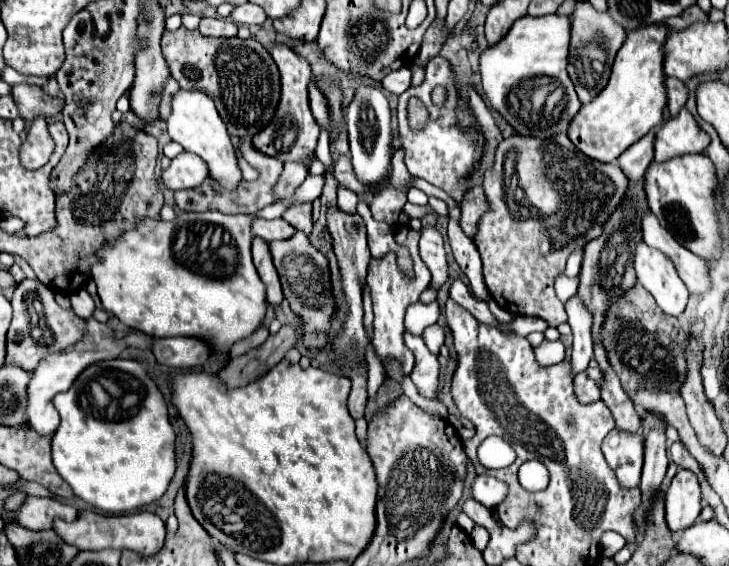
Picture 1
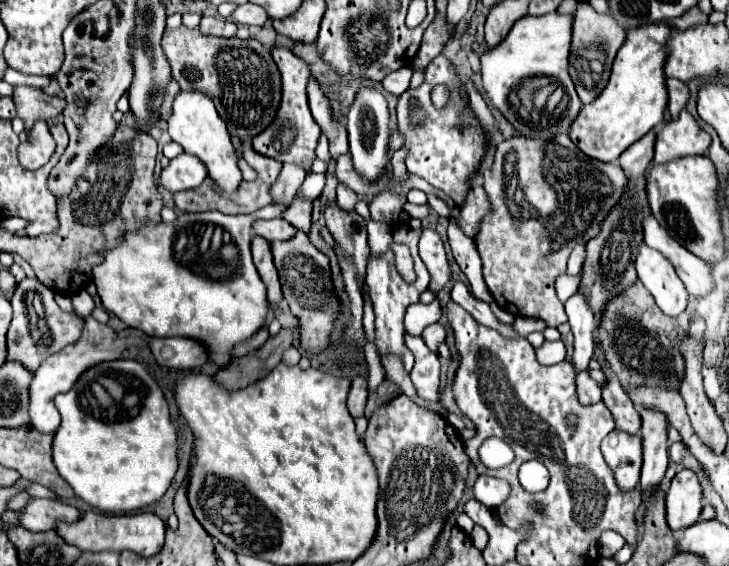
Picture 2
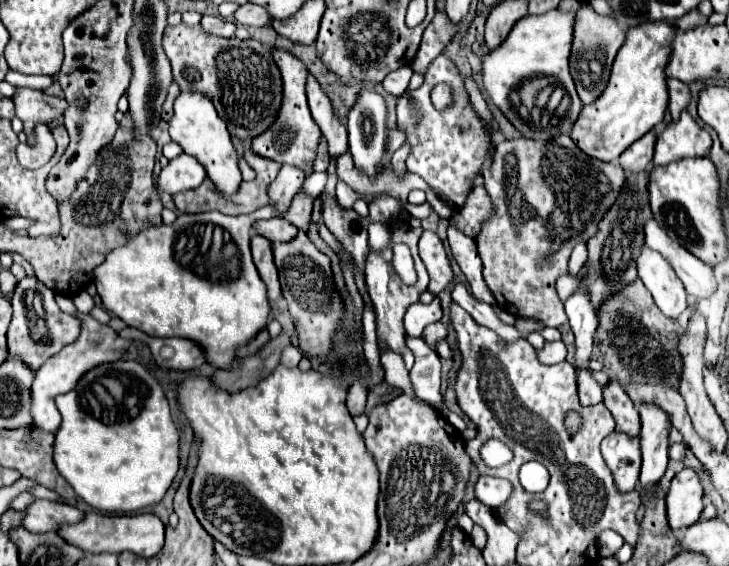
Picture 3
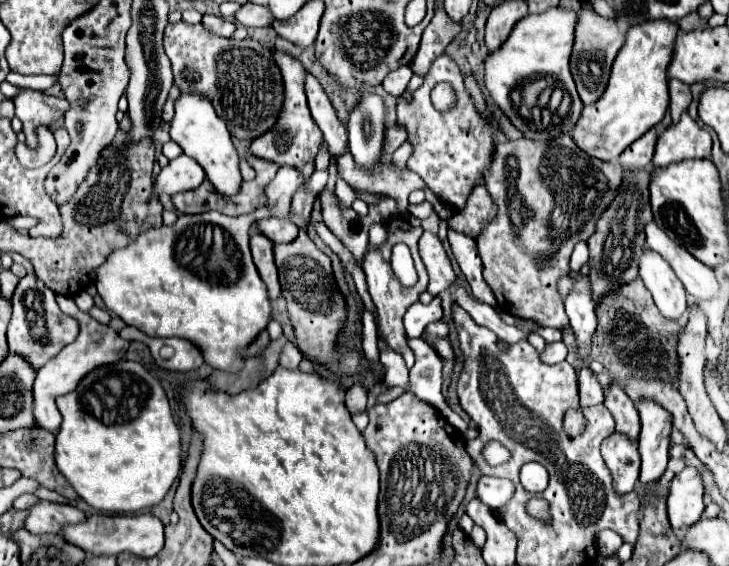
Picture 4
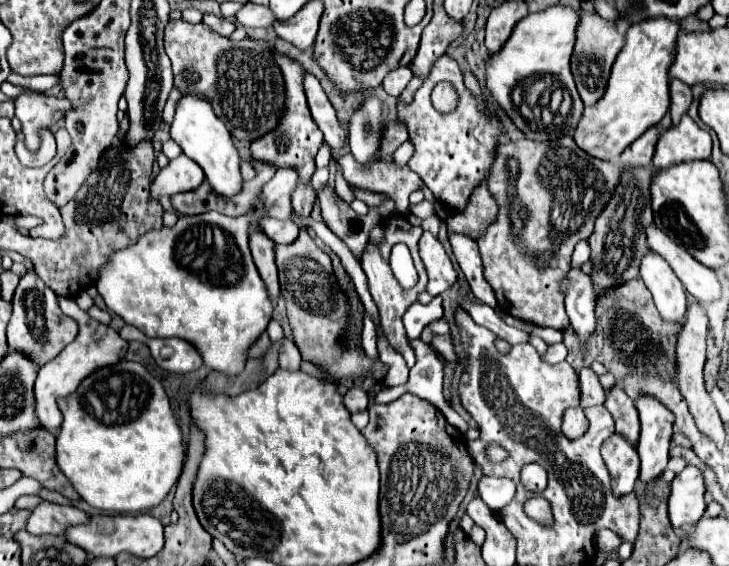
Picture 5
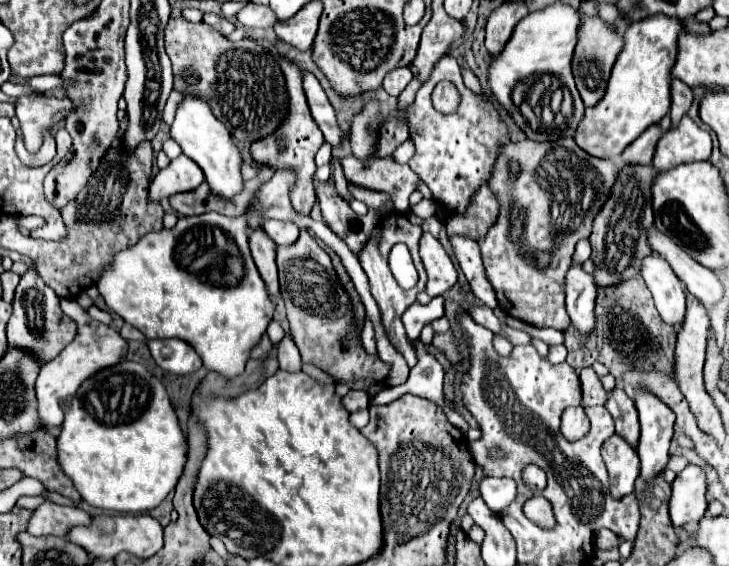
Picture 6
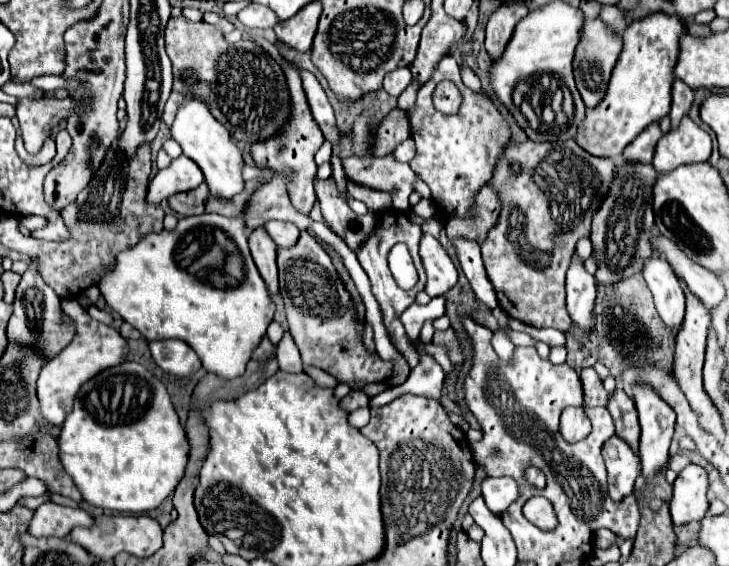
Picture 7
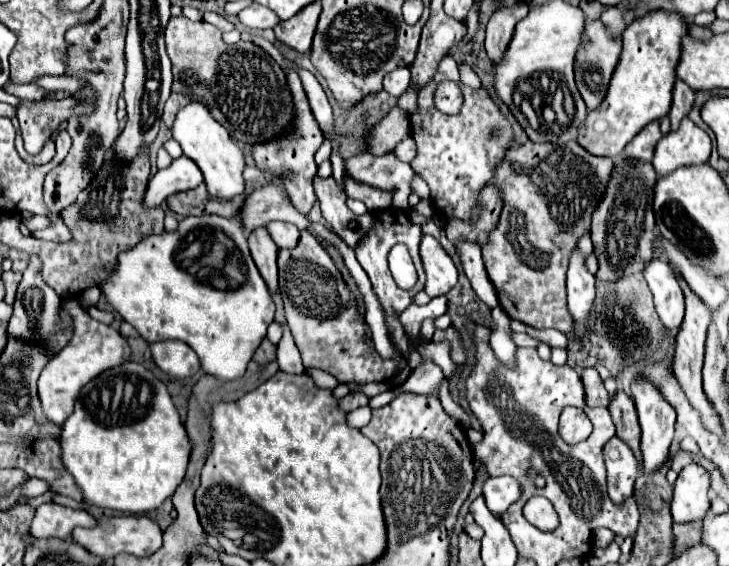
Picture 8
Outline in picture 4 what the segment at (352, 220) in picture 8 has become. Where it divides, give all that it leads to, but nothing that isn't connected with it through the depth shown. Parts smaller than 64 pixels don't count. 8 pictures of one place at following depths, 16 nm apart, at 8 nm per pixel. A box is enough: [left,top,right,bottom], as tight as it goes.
[318,188,376,264]

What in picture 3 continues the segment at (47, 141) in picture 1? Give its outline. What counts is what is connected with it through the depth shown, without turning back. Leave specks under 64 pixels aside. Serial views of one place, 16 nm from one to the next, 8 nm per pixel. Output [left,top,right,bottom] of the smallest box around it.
[16,125,56,169]

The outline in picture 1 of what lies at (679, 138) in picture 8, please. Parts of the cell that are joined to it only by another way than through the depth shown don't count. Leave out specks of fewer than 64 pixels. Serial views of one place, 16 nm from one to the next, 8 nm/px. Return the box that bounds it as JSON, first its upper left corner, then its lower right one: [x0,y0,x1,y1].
[654,108,710,162]

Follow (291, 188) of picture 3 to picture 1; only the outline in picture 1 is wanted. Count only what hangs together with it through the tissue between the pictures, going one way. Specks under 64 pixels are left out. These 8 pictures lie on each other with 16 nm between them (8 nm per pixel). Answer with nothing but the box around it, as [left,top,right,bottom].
[274,164,308,202]

